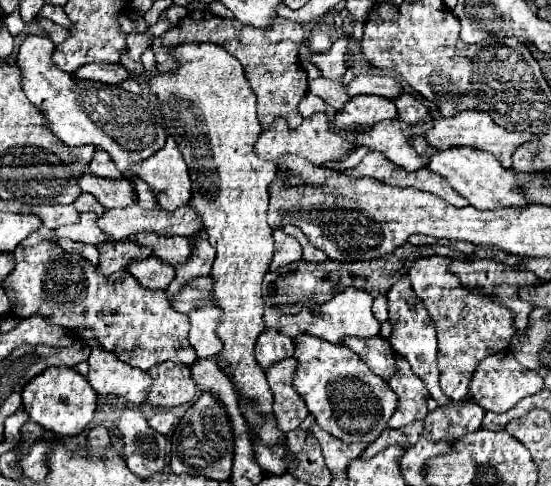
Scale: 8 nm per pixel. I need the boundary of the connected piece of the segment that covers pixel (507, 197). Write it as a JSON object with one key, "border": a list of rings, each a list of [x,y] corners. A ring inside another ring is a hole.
{"border":[[[409,136],[409,142],[417,150],[417,154],[427,154],[427,168],[435,174],[441,174],[463,198],[471,202],[471,206],[479,210],[495,210],[527,204],[525,198],[517,192],[519,184],[513,176],[513,170],[503,168],[489,152],[481,152],[477,148],[447,148],[447,152],[435,152],[433,148],[429,148],[425,136]]]}

